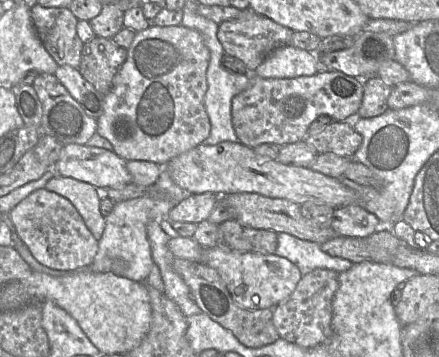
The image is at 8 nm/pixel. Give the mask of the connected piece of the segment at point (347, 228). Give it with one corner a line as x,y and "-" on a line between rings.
346,205
336,208
332,229
337,236
364,238
376,232
378,218
360,205

